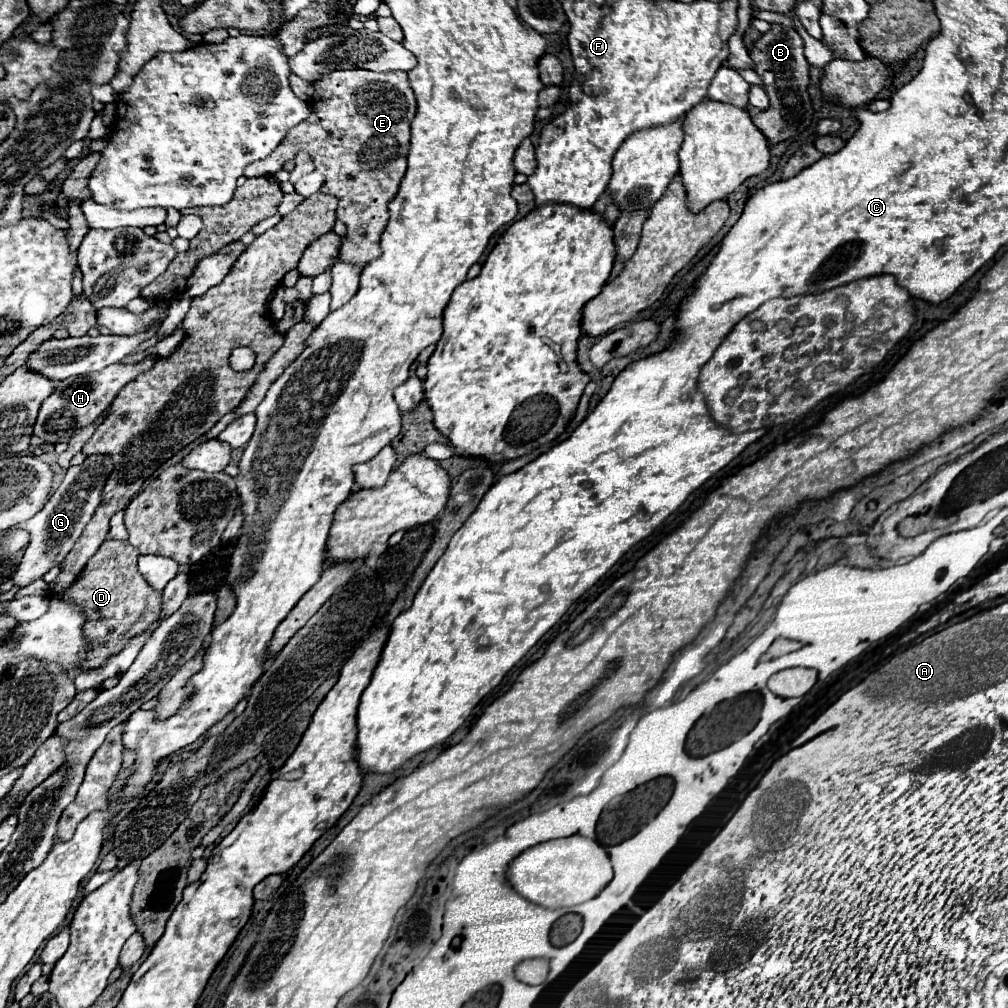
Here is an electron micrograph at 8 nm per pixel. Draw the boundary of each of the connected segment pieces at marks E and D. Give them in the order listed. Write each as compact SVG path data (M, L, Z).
M335 70L314 82L312 100L312 114L294 126L270 156L248 164L244 176L272 176L298 150L310 154L316 170L326 176L322 192L338 198L336 216L348 228L340 260L366 266L380 254L380 234L388 224L388 202L396 196L406 172L410 122L416 114L414 92L404 72Z
M108 538L98 552L88 560L86 568L66 592L64 600L74 602L86 616L84 638L88 640L90 652L80 662L80 670L92 670L104 666L104 662L122 652L130 638L146 632L158 622L162 612L162 592L156 592L138 572L138 552L128 542Z

